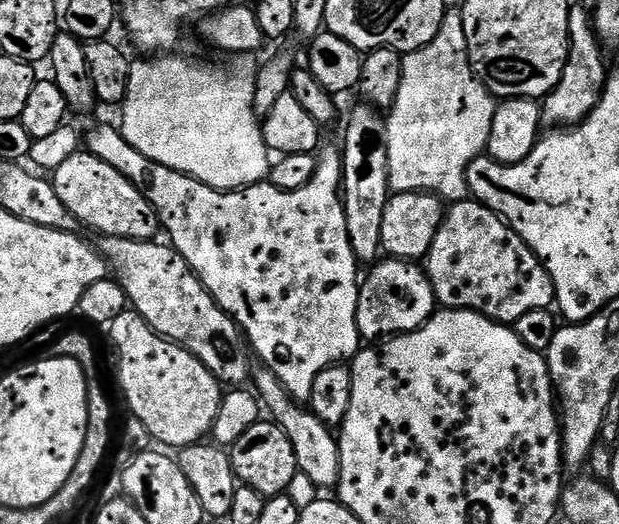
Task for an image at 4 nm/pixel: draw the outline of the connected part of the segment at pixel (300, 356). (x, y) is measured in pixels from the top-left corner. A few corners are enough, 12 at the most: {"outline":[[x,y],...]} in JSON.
{"outline":[[83,134],[293,401],[360,352],[344,159],[212,189]]}

